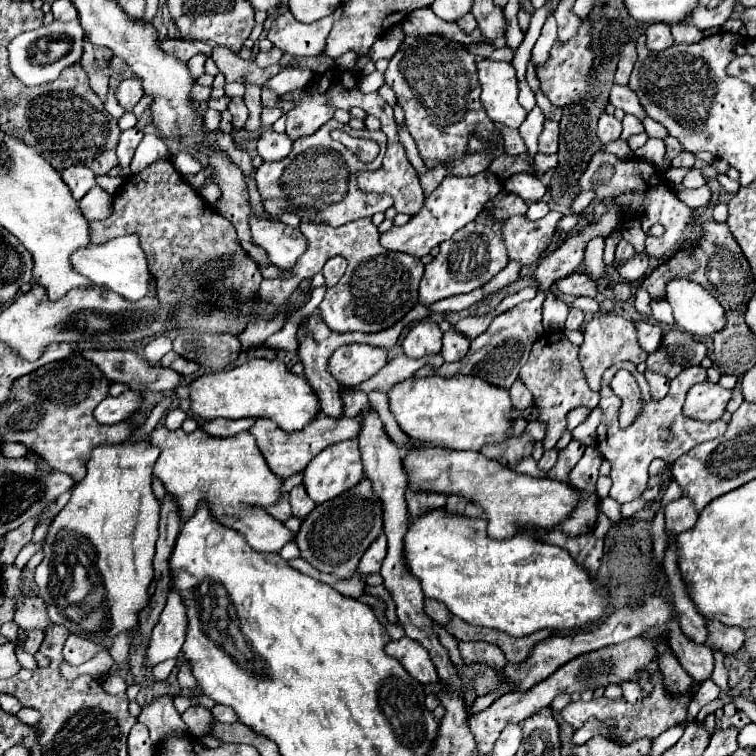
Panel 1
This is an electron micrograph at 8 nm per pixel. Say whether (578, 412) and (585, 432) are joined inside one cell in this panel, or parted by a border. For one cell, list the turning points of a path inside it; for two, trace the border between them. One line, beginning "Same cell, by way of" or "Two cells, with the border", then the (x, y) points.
Two cells, with the border (568, 433), (573, 432), (573, 429), (575, 429), (577, 425), (580, 425), (587, 418), (587, 415), (589, 415), (590, 410)

